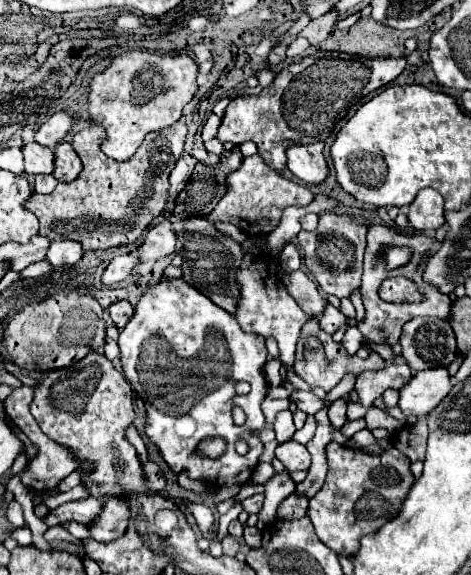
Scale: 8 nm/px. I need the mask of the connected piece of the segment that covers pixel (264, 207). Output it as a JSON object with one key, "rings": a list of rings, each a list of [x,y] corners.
{"rings":[[[251,155],[243,159],[237,171],[231,171],[231,175],[227,175],[227,195],[223,195],[223,199],[217,203],[217,207],[211,211],[207,219],[233,223],[235,227],[239,227],[243,233],[251,237],[261,237],[261,235],[265,237],[271,231],[275,231],[275,227],[281,223],[283,211],[287,207],[291,205],[305,207],[311,201],[313,201],[313,193],[305,185],[299,185],[283,177],[273,167],[267,167],[261,155]]]}

